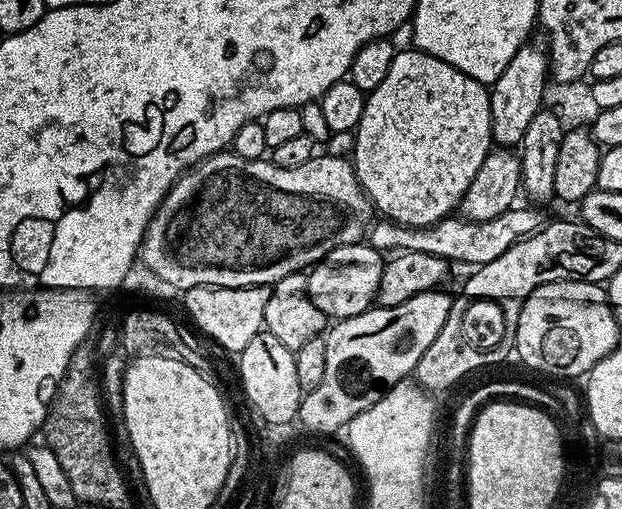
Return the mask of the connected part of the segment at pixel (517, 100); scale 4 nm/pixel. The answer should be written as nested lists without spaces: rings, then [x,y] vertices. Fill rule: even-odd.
[[[534,42],[522,44],[521,49],[507,62],[507,70],[499,74],[499,78],[489,88],[491,102],[491,130],[494,145],[512,149],[520,145],[523,134],[527,134],[527,126],[531,126],[531,118],[543,111],[541,104],[545,100],[545,79],[550,79],[549,54],[544,47]]]

